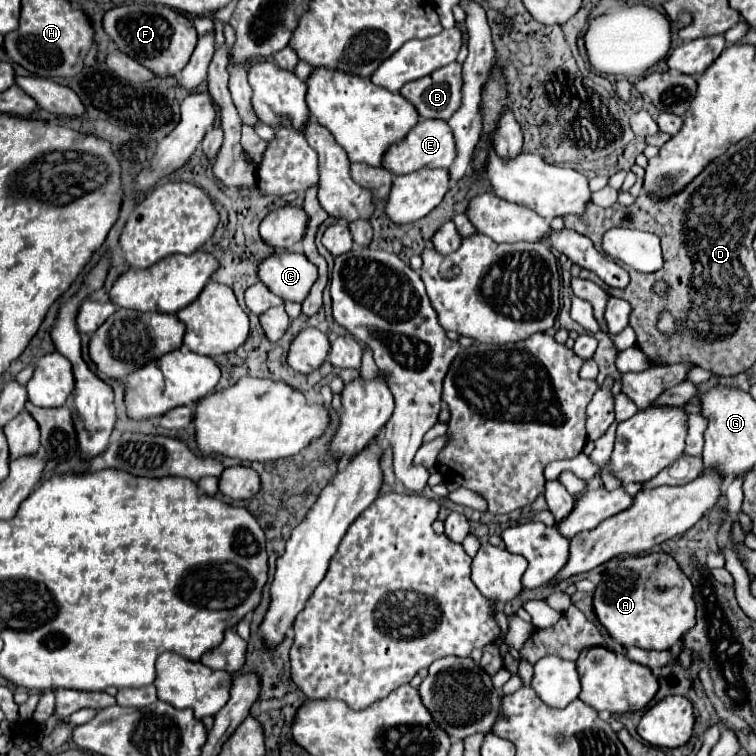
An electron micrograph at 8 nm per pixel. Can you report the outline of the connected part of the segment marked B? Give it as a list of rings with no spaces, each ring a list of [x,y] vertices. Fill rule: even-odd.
[[[454,61],[450,65],[438,67],[434,73],[418,79],[418,81],[410,81],[400,89],[400,95],[404,99],[408,99],[420,113],[420,117],[424,119],[442,119],[448,121],[462,105],[462,63]]]

